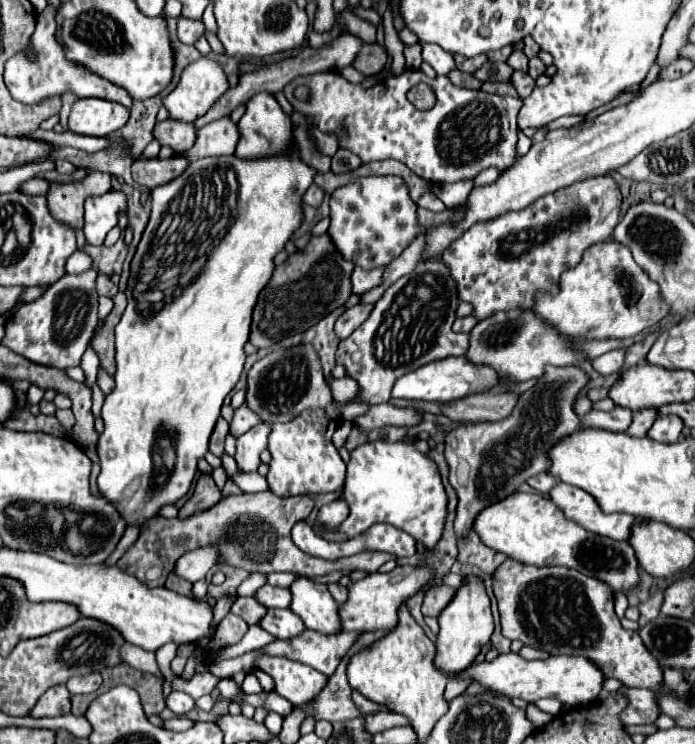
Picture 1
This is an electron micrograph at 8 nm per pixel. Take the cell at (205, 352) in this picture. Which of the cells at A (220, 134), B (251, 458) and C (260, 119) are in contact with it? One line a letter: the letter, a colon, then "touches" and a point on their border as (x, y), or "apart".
A: touches (211, 156)
B: apart
C: touches (264, 157)

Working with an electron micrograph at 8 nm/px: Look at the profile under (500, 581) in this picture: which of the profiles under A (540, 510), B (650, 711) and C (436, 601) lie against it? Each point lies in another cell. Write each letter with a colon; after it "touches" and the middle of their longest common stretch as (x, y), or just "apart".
A: touches (564, 566)
B: touches (640, 689)
C: apart

